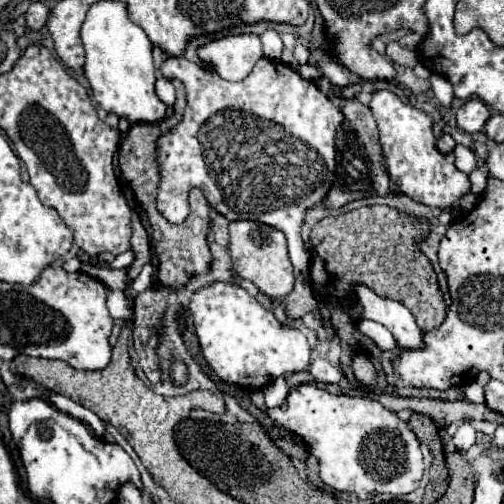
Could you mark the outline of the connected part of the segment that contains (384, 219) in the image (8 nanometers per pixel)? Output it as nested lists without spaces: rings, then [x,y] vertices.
[[[386,205],[362,207],[362,209],[354,209],[336,217],[330,215],[322,219],[310,233],[310,239],[314,243],[310,273],[312,273],[316,295],[328,297],[328,299],[344,299],[346,295],[354,291],[356,283],[366,283],[378,297],[394,299],[394,301],[400,301],[404,307],[408,307],[422,331],[436,329],[446,317],[446,303],[444,303],[444,295],[440,291],[438,277],[430,261],[422,255],[422,251],[416,245],[416,241],[422,239],[428,233],[428,229],[430,229],[428,221],[410,219]]]

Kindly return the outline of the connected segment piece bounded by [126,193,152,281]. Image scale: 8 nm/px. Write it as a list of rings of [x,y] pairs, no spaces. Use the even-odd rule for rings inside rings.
[[[128,193],[128,199],[126,199],[126,201],[128,201],[130,209],[132,209],[132,247],[130,247],[130,249],[136,253],[134,263],[128,267],[128,277],[130,277],[130,281],[132,281],[132,279],[136,279],[136,275],[142,271],[142,267],[144,267],[146,263],[150,263],[152,253],[150,253],[148,233],[146,233],[146,229],[144,229],[142,223],[140,223],[138,209],[136,209],[136,201],[134,201],[132,193]]]

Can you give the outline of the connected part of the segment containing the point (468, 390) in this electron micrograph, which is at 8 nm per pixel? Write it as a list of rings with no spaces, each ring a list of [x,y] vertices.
[[[476,381],[468,383],[468,385],[464,387],[464,393],[466,393],[466,399],[468,399],[470,403],[482,403],[482,401],[484,401],[484,389],[482,389]]]

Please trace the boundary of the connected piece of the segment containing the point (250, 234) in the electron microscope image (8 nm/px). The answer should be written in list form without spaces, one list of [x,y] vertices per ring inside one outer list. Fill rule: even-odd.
[[[232,221],[230,223],[230,257],[238,275],[254,281],[254,285],[268,297],[282,299],[294,287],[294,269],[286,249],[286,237],[282,231],[256,223],[256,221]]]

